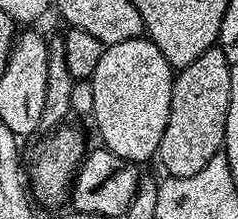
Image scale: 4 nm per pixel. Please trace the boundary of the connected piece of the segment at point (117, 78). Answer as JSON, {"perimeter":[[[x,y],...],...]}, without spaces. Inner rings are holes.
{"perimeter":[[[140,36],[106,47],[89,79],[91,110],[95,113],[95,126],[103,137],[102,145],[127,162],[144,164],[150,158],[152,161],[159,153],[161,136],[165,136],[165,124],[169,124],[172,81],[172,66],[165,60],[161,48],[157,48],[157,44],[153,44],[150,38]]]}

